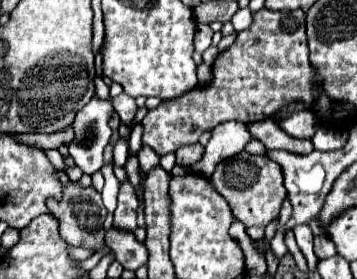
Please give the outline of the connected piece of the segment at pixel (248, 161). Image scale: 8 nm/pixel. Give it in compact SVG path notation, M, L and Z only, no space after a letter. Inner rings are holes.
M241 152L217 164L213 176L215 190L231 204L231 210L239 222L245 226L267 226L271 220L279 216L281 204L287 198L287 190L283 186L283 174L277 162L269 156L253 156L249 152Z

